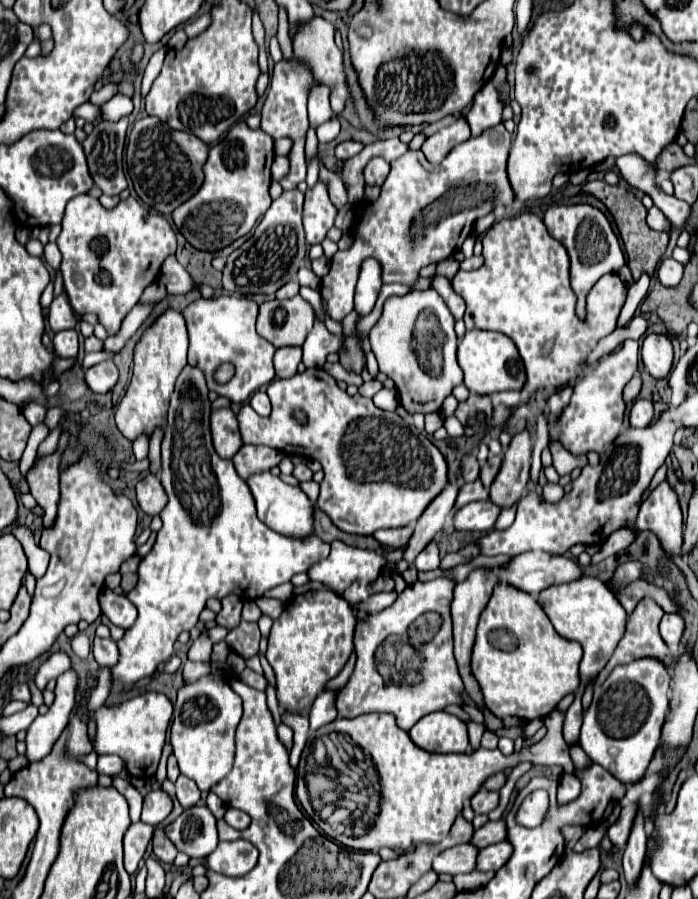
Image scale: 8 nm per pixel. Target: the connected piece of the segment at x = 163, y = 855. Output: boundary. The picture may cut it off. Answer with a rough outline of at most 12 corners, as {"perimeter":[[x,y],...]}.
{"perimeter":[[168,821],[158,825],[154,855],[160,863],[172,863],[178,855],[164,833]]}

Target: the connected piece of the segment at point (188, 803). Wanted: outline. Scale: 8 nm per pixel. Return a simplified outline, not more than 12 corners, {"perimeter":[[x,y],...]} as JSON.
{"perimeter":[[180,775],[176,797],[184,809],[200,801],[198,785]]}

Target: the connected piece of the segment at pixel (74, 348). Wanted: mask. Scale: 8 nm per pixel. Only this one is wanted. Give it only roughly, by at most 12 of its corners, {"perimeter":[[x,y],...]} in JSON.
{"perimeter":[[74,329],[54,335],[58,357],[78,355],[78,333]]}

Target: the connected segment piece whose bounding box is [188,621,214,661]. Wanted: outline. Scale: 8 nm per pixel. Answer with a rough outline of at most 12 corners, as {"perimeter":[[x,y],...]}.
{"perimeter":[[200,621],[200,637],[192,641],[188,659],[210,661],[212,639]]}

